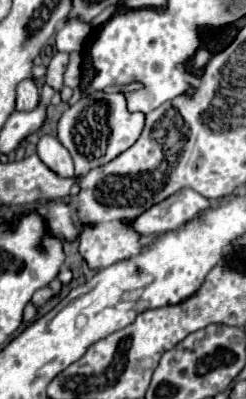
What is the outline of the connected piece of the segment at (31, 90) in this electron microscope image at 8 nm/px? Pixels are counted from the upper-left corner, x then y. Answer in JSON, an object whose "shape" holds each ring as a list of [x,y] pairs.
{"shape":[[[33,78],[23,80],[17,86],[17,110],[33,110],[39,102],[39,90]]]}

